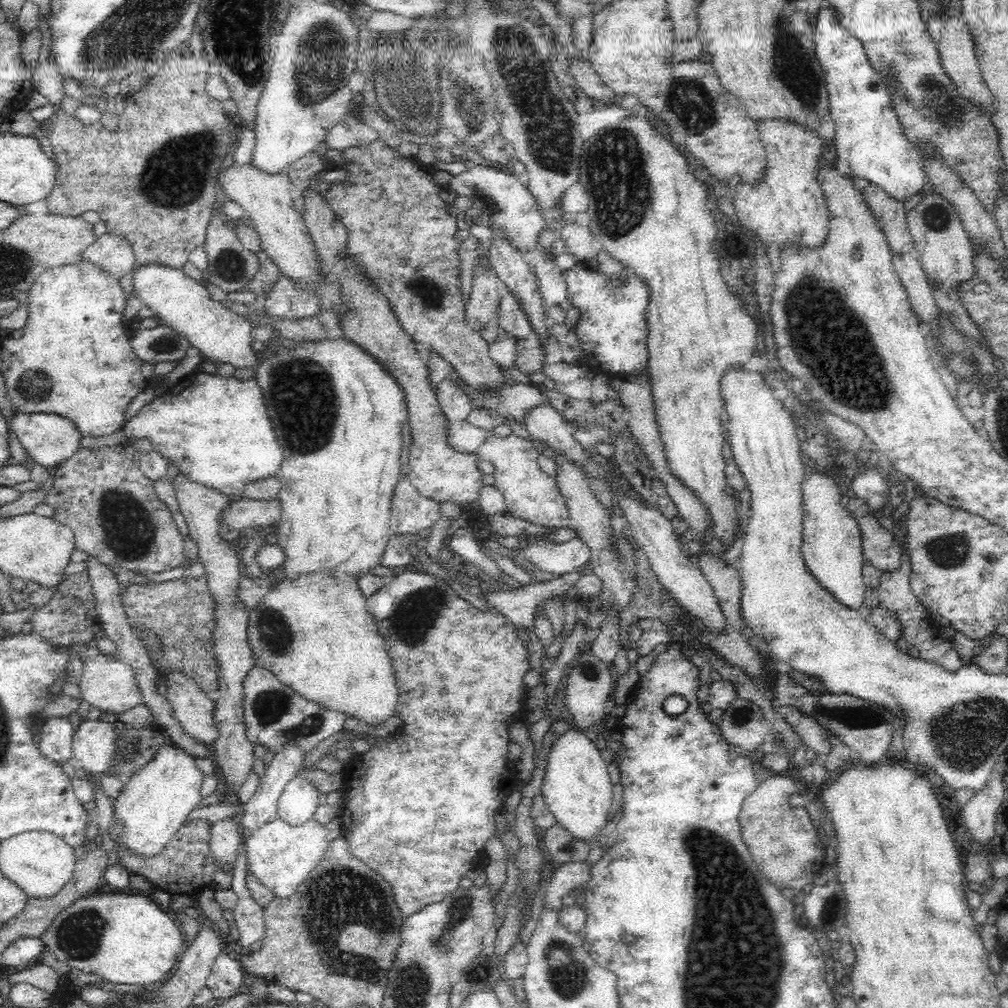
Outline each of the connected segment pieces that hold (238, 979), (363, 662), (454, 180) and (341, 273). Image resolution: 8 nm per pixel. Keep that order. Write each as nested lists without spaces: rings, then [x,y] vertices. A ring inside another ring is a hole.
[[[221,952],[211,966],[206,987],[214,999],[232,998],[243,991],[244,968],[236,957]]]
[[[318,569],[297,574],[292,579],[284,577],[269,586],[258,606],[249,613],[247,634],[257,667],[270,670],[306,699],[320,703],[328,710],[360,717],[368,727],[380,726],[392,716],[398,702],[392,662],[355,576],[338,577],[332,570]]]
[[[469,163],[464,172],[452,175],[448,189],[456,192],[457,196],[471,198],[474,207],[490,217],[493,232],[505,235],[514,247],[526,254],[538,246],[538,236],[548,224],[540,214],[535,198],[527,190],[524,178],[503,171],[492,166]]]
[[[345,245],[335,254],[335,263],[344,268],[336,272],[336,280],[333,281],[338,285],[339,309],[335,313],[338,316],[338,326],[342,328],[342,335],[378,358],[405,390],[412,437],[412,443],[406,453],[410,455],[409,479],[414,488],[418,489],[424,498],[433,498],[441,503],[450,500],[460,505],[462,510],[480,511],[476,502],[483,486],[478,456],[476,453],[456,452],[446,446],[448,426],[445,415],[435,397],[434,386],[430,382],[426,364],[422,362],[416,349],[416,342],[402,328],[402,323],[398,321],[388,298],[368,277],[362,266],[358,265],[356,259],[346,253]]]

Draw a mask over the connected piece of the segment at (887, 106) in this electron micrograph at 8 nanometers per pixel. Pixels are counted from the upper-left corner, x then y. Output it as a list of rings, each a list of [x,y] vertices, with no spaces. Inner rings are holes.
[[[826,1],[823,2],[820,12],[818,12],[818,18],[816,18],[814,50],[825,74],[825,85],[830,99],[829,109],[835,124],[833,145],[838,153],[838,160],[843,159],[850,164],[852,178],[861,184],[871,184],[878,187],[891,201],[904,202],[906,198],[920,194],[927,174],[918,152],[912,147],[900,128],[897,116],[892,110],[885,83],[868,62],[862,43],[857,38],[850,36],[840,26],[835,18],[835,13],[827,8]]]

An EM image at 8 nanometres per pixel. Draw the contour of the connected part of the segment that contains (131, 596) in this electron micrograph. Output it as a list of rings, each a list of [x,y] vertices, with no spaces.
[[[205,575],[199,578],[182,576],[164,582],[128,584],[121,588],[122,604],[127,621],[136,628],[152,630],[163,640],[164,657],[154,664],[157,671],[182,670],[190,675],[206,694],[214,695],[218,687],[217,668],[212,653],[214,630],[213,602]]]

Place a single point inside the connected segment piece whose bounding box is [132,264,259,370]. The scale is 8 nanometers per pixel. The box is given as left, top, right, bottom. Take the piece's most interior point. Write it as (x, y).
(223, 336)

